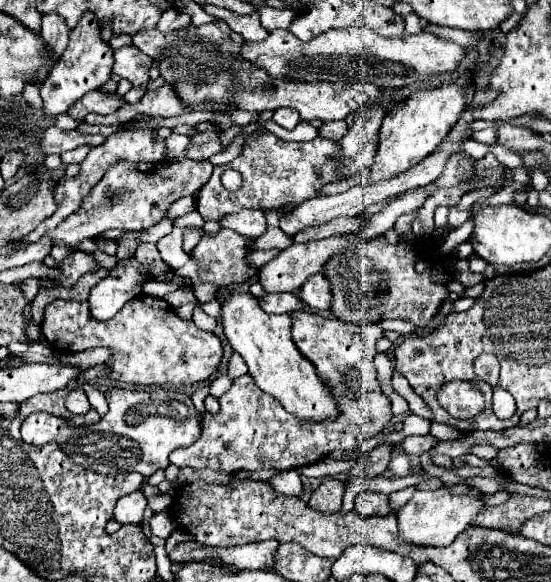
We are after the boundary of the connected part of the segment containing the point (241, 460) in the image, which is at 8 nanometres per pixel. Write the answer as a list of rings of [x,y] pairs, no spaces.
[[[302,309],[292,311],[290,317],[292,339],[300,353],[314,363],[326,389],[330,389],[330,395],[338,405],[338,417],[322,423],[298,421],[298,417],[292,417],[286,409],[282,409],[280,401],[264,393],[246,373],[234,379],[232,387],[218,399],[218,413],[204,411],[200,415],[202,435],[196,443],[176,449],[176,453],[170,457],[170,463],[194,469],[210,467],[224,473],[238,469],[300,469],[324,459],[336,449],[352,451],[356,449],[356,443],[382,431],[392,417],[390,399],[382,393],[378,371],[374,367],[374,345],[384,331],[374,323],[366,327],[344,325],[344,321],[336,321],[336,317],[322,317]]]

